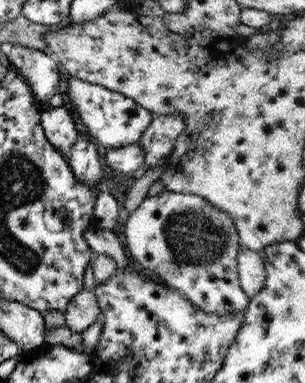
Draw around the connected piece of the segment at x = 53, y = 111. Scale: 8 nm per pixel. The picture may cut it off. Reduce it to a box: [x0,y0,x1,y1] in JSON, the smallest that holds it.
[40,106,78,159]

